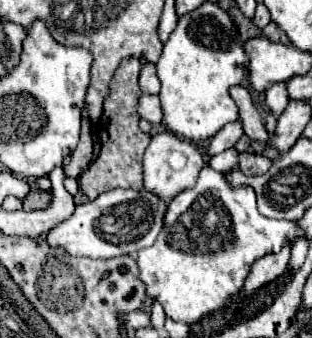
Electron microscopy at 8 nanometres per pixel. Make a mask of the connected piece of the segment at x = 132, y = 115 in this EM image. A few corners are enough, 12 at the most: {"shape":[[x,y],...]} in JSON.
{"shape":[[137,57],[119,63],[103,105],[101,151],[79,177],[93,201],[143,189],[151,137],[139,129]]}

